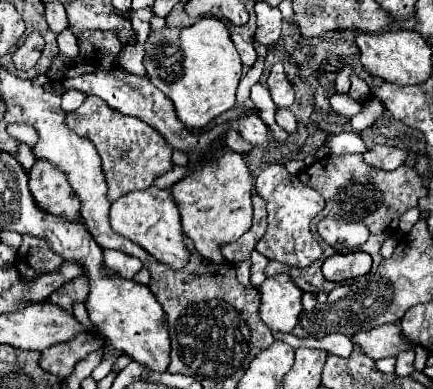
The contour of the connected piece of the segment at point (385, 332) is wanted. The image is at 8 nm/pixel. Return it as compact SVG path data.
M387 323L383 327L359 331L351 337L351 341L371 359L395 357L395 353L399 353L399 349L413 349L405 341L401 341L399 323Z

